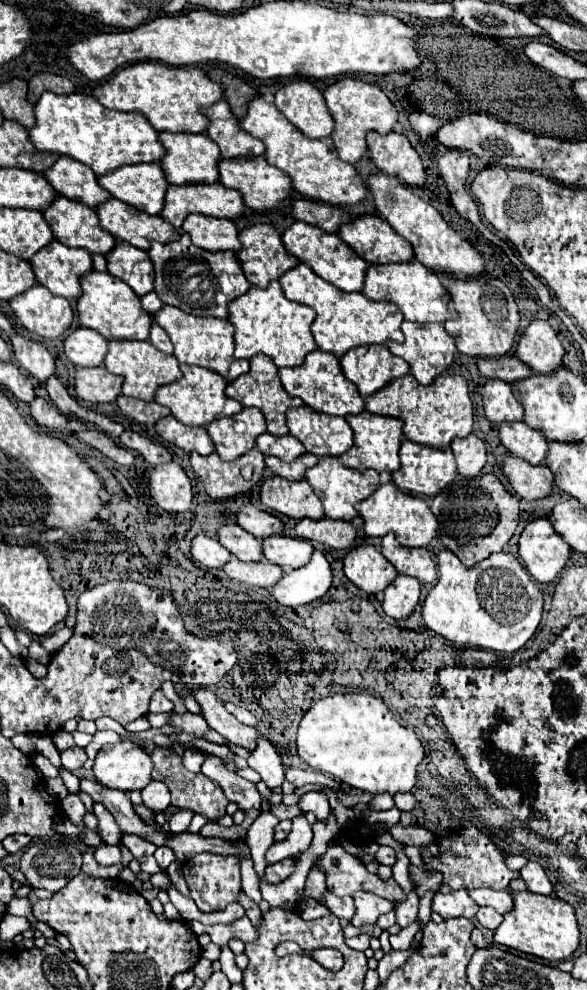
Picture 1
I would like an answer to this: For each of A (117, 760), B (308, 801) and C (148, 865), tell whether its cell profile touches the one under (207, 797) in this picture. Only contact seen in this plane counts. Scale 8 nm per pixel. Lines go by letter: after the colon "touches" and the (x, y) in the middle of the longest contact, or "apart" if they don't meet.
A: touches (152, 764)
B: apart
C: apart

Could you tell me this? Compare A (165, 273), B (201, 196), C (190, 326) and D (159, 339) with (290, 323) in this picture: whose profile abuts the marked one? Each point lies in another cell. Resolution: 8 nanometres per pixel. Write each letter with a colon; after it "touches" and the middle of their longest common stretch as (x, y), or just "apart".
A: touches (235, 299)
B: apart
C: touches (234, 342)
D: apart

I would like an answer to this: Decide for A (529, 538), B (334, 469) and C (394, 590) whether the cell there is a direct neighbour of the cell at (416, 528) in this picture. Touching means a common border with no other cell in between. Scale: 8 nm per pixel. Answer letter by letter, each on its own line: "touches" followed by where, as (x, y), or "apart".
A: apart
B: touches (363, 499)
C: apart

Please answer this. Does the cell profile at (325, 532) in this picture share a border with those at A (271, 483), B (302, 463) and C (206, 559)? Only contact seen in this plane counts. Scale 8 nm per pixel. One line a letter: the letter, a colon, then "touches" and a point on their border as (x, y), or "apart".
A: touches (311, 518)
B: apart
C: apart

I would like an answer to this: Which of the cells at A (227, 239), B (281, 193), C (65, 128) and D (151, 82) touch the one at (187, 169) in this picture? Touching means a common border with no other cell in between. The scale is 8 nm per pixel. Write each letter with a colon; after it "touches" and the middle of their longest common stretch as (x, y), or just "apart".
A: apart
B: touches (218, 170)
C: touches (161, 146)
D: touches (181, 132)

